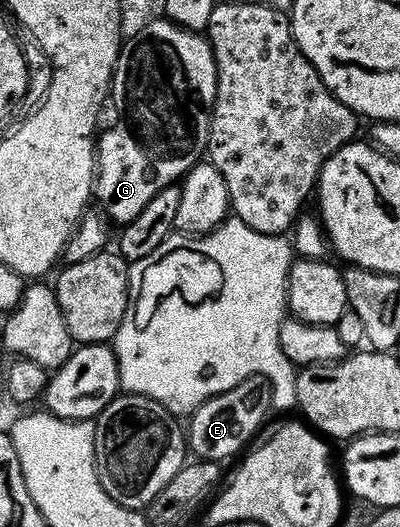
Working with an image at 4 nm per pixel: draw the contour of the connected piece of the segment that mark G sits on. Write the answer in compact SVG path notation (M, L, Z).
M165 16L156 18L135 37L125 38L118 51L118 62L114 64L114 79L110 83L109 96L118 113L126 113L123 121L111 129L103 128L96 137L96 172L94 174L93 200L97 208L115 226L126 225L140 211L144 211L148 199L166 185L175 184L186 176L193 165L203 160L210 116L214 110L218 72L216 59L209 41L201 32L180 27Z

